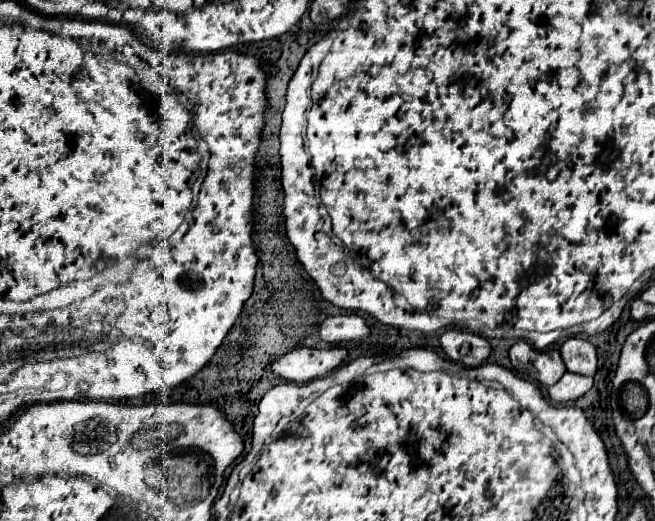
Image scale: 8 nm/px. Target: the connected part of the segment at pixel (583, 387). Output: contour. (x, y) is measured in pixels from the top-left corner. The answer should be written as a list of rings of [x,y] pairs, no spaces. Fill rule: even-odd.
[[[566,373],[556,385],[548,387],[548,397],[554,403],[568,403],[582,397],[592,387],[592,377]]]

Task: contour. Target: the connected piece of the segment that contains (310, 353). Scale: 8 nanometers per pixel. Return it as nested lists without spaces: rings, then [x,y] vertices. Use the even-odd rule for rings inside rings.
[[[342,347],[332,349],[294,349],[286,355],[282,355],[278,361],[274,361],[268,369],[288,381],[306,383],[316,377],[326,375],[328,371],[336,369],[344,359],[348,351]]]

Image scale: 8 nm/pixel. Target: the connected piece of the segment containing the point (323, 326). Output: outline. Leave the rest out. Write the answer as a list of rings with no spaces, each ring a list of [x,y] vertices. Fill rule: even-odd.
[[[338,315],[338,317],[326,317],[318,325],[318,335],[322,341],[328,343],[342,343],[342,341],[354,341],[368,337],[370,329],[366,325],[366,319],[360,315]]]

